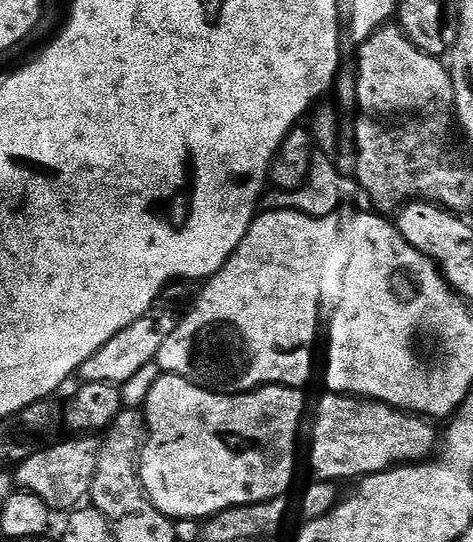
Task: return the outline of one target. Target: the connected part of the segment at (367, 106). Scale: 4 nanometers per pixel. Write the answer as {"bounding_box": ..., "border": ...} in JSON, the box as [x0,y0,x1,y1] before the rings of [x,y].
{"bounding_box":[334,24,454,116],"border":[[[396,24],[383,26],[379,31],[357,47],[356,60],[352,68],[341,69],[334,83],[334,94],[339,102],[350,110],[366,116],[384,116],[380,114],[404,114],[416,110],[428,110],[446,104],[453,105],[454,90],[449,67],[435,55],[422,52],[405,36],[404,31]]]}

